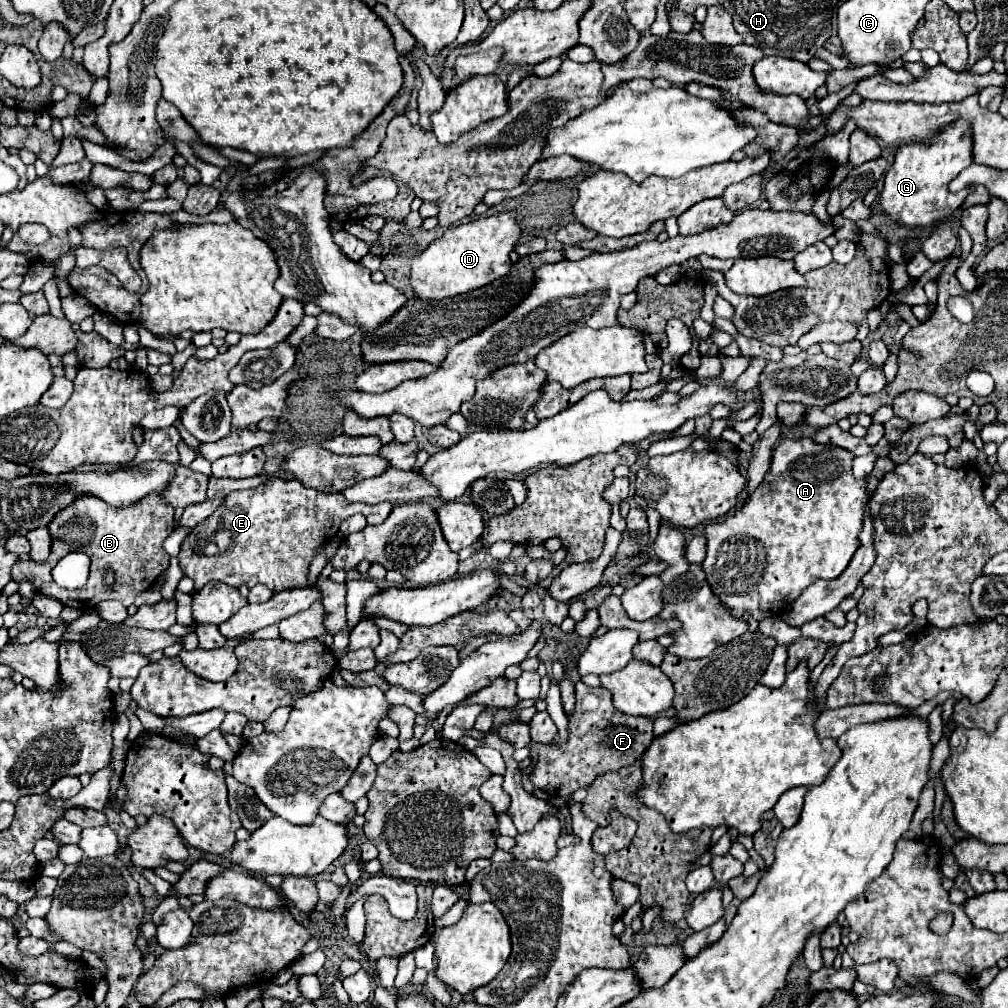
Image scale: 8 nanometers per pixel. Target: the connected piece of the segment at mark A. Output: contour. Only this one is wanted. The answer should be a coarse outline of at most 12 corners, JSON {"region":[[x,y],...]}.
{"region":[[783,439],[745,505],[705,525],[733,613],[781,615],[859,547],[855,455]]}

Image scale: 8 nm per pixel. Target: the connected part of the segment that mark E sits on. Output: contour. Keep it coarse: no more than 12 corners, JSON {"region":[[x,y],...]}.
{"region":[[269,477],[181,543],[194,590],[305,587],[343,519],[391,503]]}

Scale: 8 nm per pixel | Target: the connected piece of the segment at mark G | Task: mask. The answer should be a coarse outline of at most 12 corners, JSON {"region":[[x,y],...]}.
{"region":[[971,127],[899,145],[879,209],[909,231],[933,227],[969,191]]}

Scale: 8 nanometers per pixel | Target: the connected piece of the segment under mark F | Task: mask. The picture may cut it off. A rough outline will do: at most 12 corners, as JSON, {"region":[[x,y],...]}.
{"region":[[575,683],[563,745],[537,745],[535,789],[569,797],[633,765],[653,721]]}

